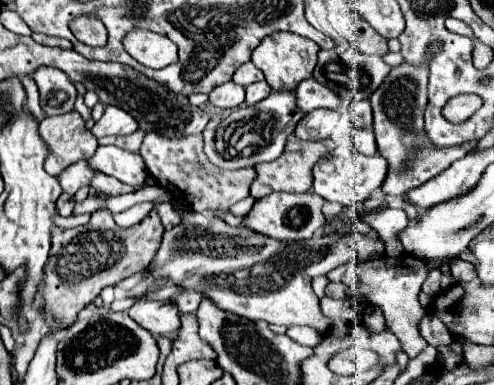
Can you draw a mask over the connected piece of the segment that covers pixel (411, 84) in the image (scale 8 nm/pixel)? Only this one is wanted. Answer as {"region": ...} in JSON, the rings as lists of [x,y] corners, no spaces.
{"region":[[[403,62],[401,66],[391,68],[381,88],[377,88],[377,92],[373,92],[373,96],[369,98],[373,108],[373,130],[375,130],[377,152],[389,164],[387,178],[381,190],[391,196],[403,196],[409,190],[425,184],[427,180],[441,174],[455,160],[463,158],[467,152],[471,152],[477,146],[477,142],[461,144],[457,148],[433,148],[433,144],[429,144],[429,138],[425,136],[425,130],[423,130],[423,110],[427,106],[427,72],[425,70],[427,70],[425,66],[417,68]]]}

